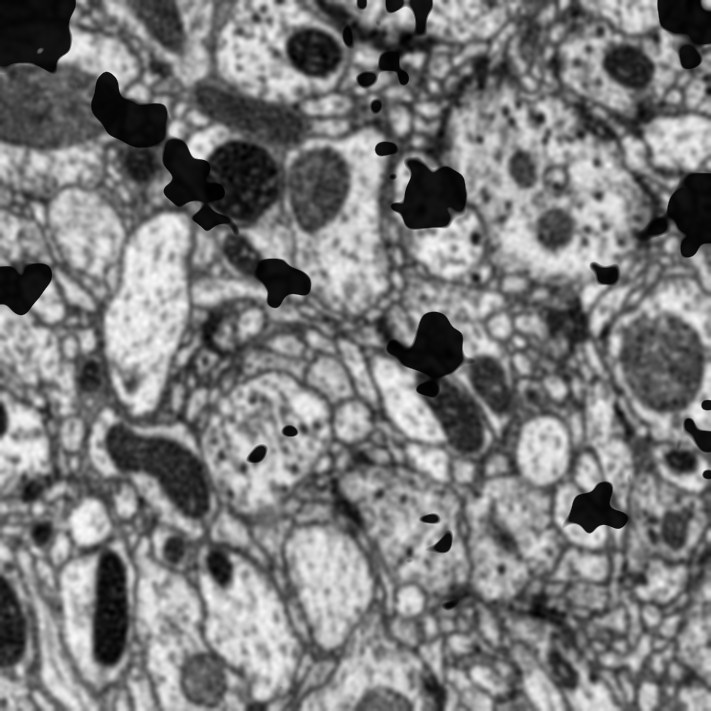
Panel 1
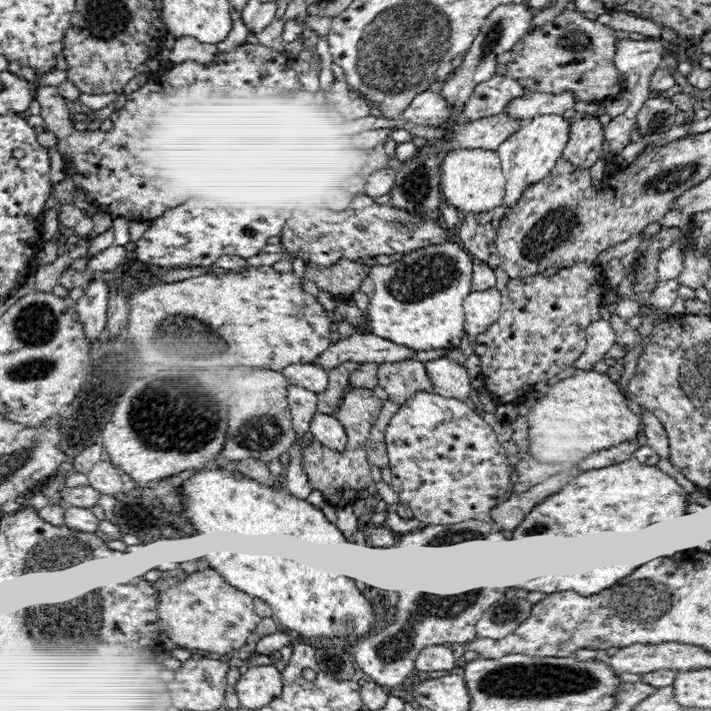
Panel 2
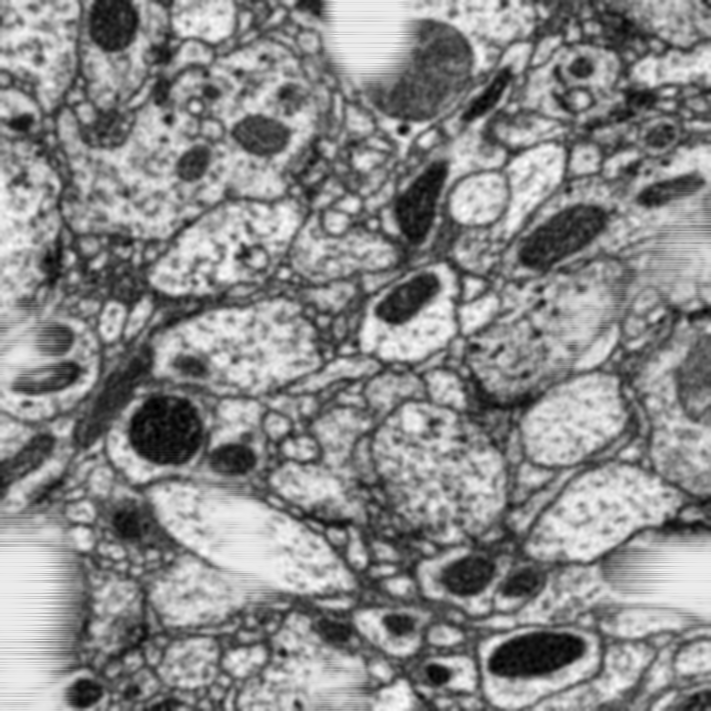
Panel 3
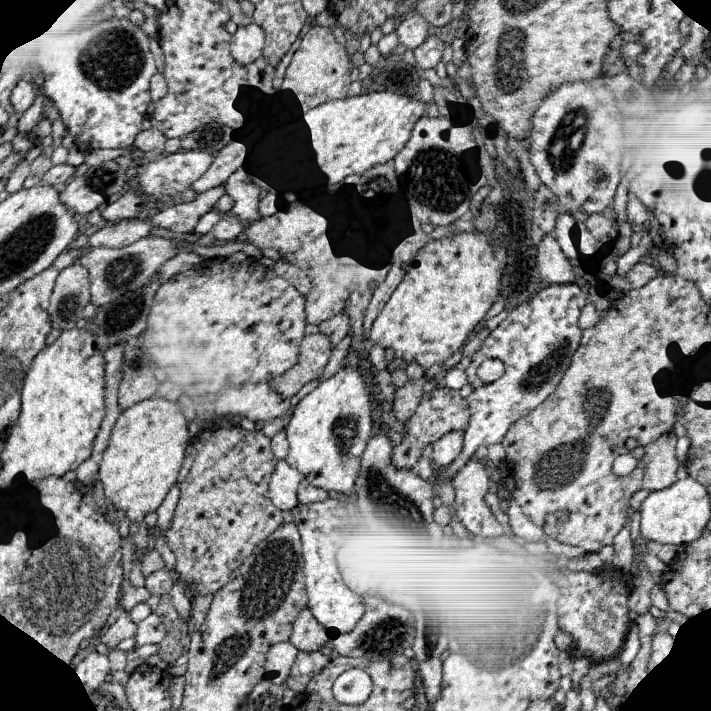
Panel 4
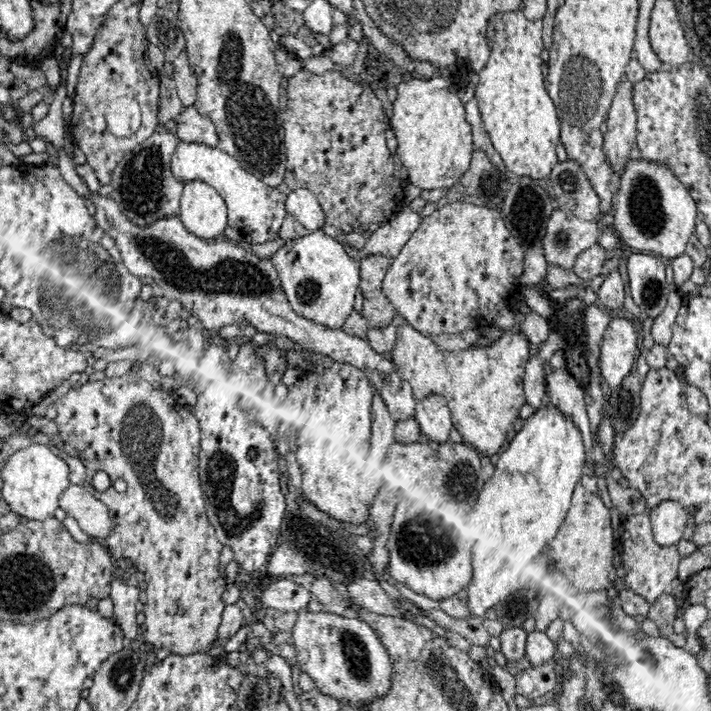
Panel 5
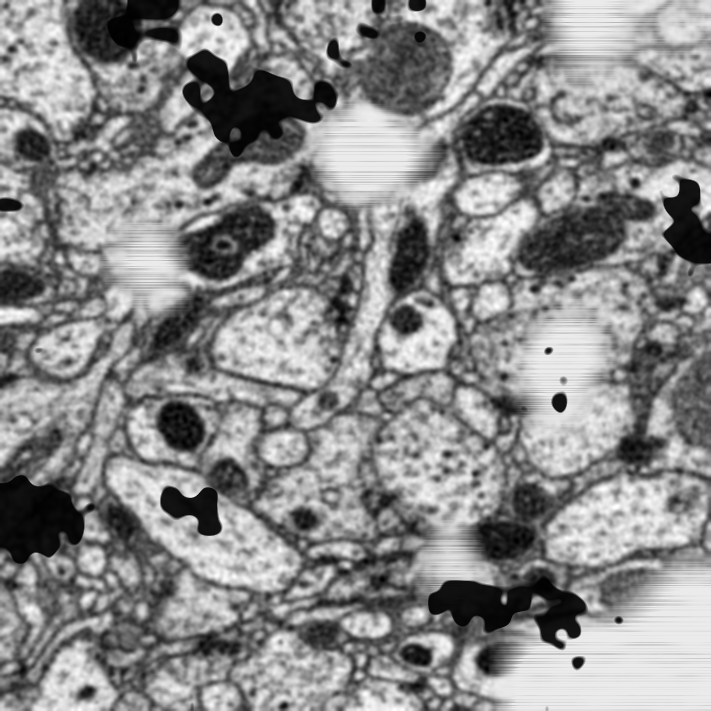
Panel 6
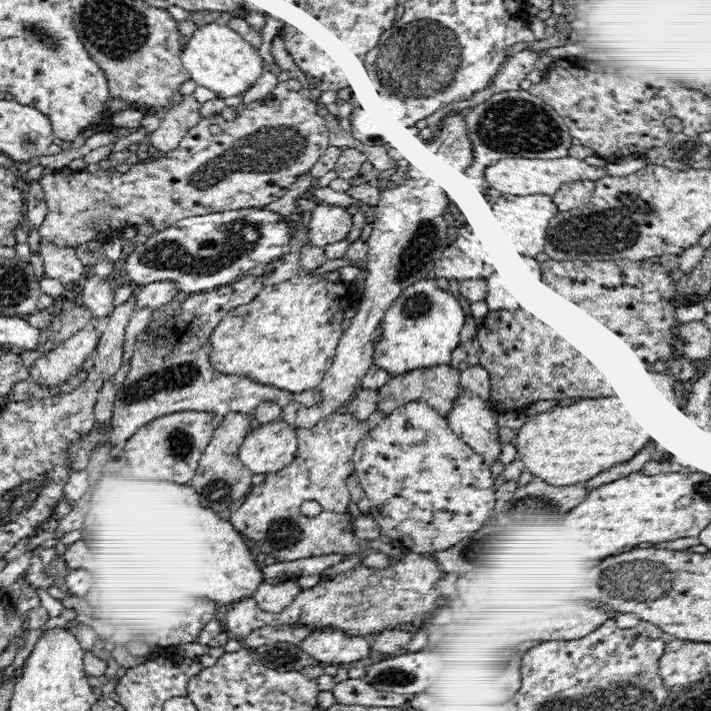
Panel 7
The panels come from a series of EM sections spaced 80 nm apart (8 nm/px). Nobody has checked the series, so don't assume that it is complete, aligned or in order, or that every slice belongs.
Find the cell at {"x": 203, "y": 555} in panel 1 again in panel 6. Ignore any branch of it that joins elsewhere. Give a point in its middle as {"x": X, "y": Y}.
{"x": 616, "y": 518}

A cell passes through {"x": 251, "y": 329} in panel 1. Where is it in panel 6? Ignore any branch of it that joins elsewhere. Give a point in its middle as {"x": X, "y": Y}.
{"x": 285, "y": 447}

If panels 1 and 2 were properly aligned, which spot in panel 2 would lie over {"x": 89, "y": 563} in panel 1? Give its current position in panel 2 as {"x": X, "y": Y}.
{"x": 493, "y": 700}

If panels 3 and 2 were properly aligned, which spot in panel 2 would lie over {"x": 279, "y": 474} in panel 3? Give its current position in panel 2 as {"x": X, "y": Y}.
{"x": 303, "y": 457}

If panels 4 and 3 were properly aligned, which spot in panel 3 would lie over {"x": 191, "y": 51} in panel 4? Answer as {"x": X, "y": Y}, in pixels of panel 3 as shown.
{"x": 289, "y": 700}

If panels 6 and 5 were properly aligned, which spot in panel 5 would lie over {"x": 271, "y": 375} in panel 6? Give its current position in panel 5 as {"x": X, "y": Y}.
{"x": 359, "y": 442}

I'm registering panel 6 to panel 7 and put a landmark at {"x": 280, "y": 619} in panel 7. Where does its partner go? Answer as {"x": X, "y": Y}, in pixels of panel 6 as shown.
{"x": 315, "y": 599}

